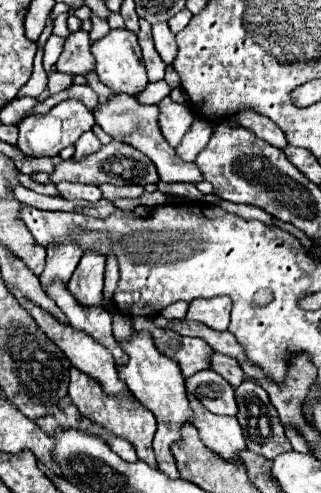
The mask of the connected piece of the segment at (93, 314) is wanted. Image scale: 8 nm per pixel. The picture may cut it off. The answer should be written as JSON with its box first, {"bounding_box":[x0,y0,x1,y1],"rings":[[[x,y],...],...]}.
{"bounding_box":[47,280,127,362],"rings":[[[55,280],[47,290],[47,296],[55,300],[55,304],[61,308],[61,312],[67,316],[69,324],[85,330],[89,336],[93,336],[99,344],[103,344],[117,362],[127,362],[127,356],[121,352],[119,342],[113,336],[111,328],[111,316],[105,308],[83,308],[71,292],[67,292],[67,286],[59,280]]]}

